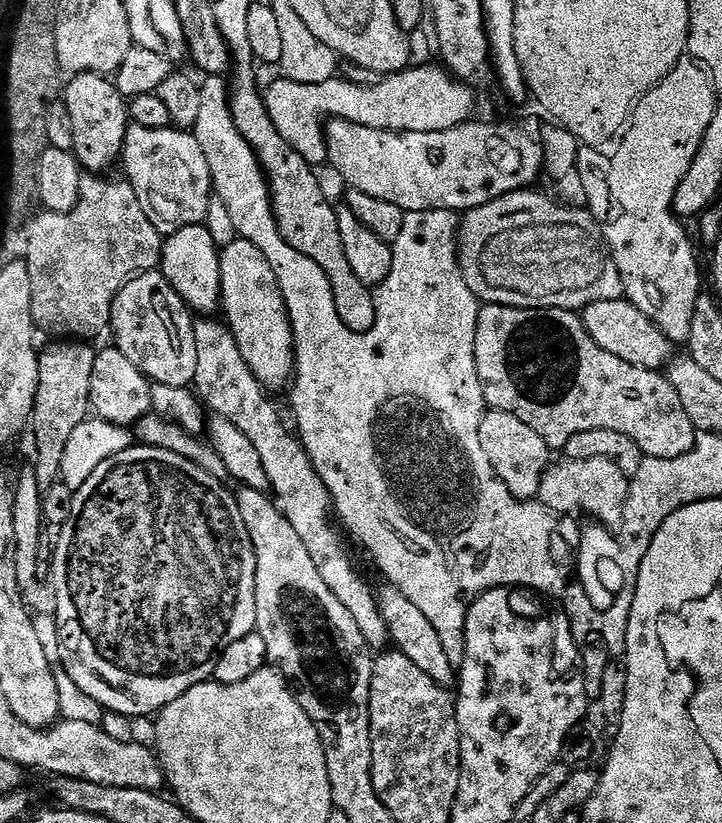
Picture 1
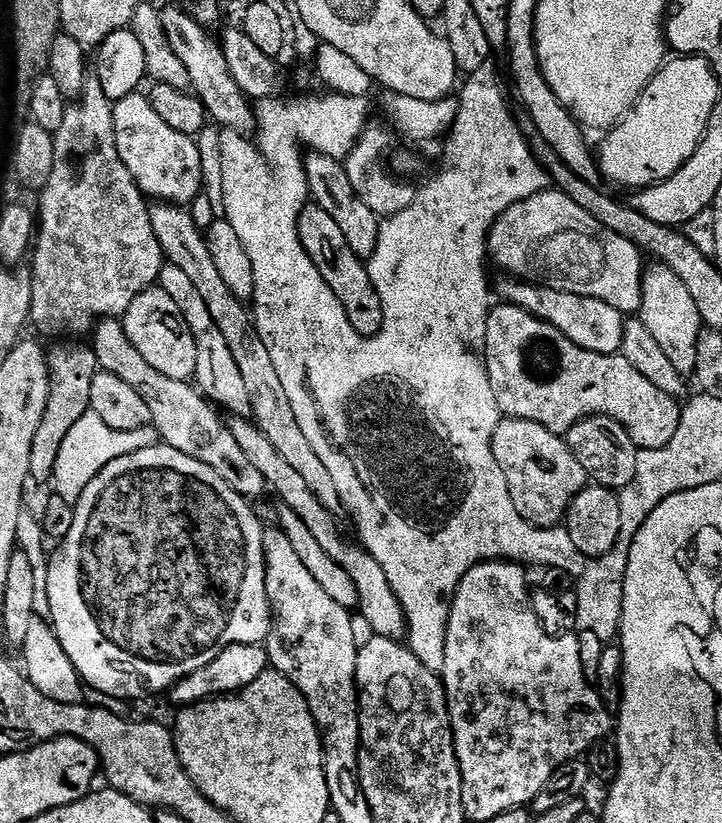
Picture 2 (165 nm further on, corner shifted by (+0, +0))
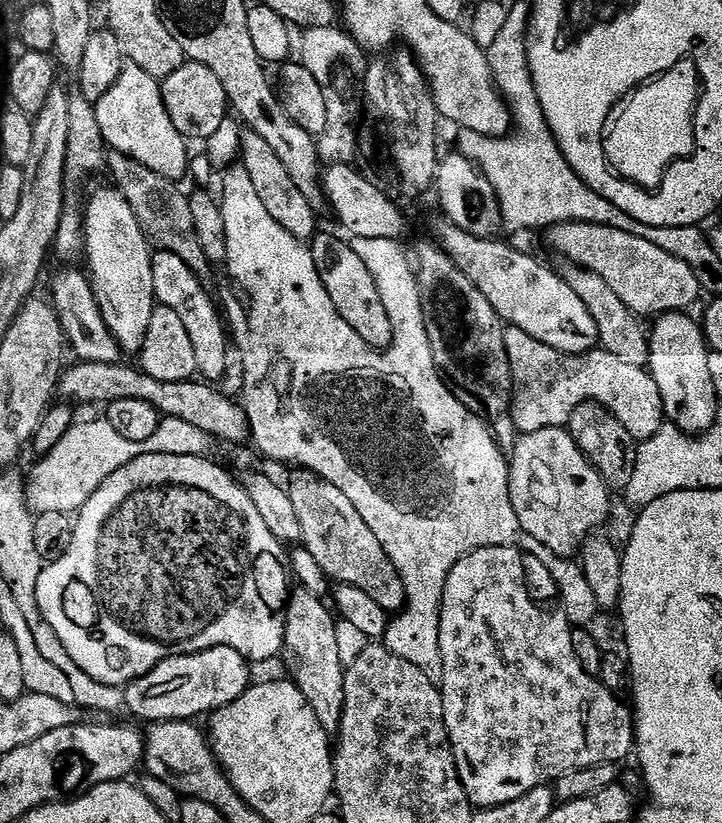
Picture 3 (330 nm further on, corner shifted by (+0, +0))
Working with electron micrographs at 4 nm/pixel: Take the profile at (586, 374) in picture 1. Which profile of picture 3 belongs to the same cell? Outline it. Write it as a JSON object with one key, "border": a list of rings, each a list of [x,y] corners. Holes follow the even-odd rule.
{"border":[[[515,326],[506,331],[506,350],[516,383],[512,412],[517,433],[564,428],[574,410],[589,402],[609,408],[638,442],[656,436],[666,423],[658,382],[654,382],[647,368],[630,366],[630,362],[622,362],[622,358],[614,358],[614,354],[603,350],[581,352],[578,356],[559,352]]]}

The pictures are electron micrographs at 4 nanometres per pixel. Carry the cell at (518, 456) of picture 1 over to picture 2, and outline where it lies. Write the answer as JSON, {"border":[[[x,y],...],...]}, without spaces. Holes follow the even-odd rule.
{"border":[[[501,419],[494,432],[492,449],[498,466],[502,466],[502,474],[506,474],[506,486],[510,486],[510,498],[518,514],[535,528],[563,525],[572,499],[589,487],[588,472],[574,458],[567,443],[557,433],[546,430],[546,426],[538,426],[538,422]]]}

